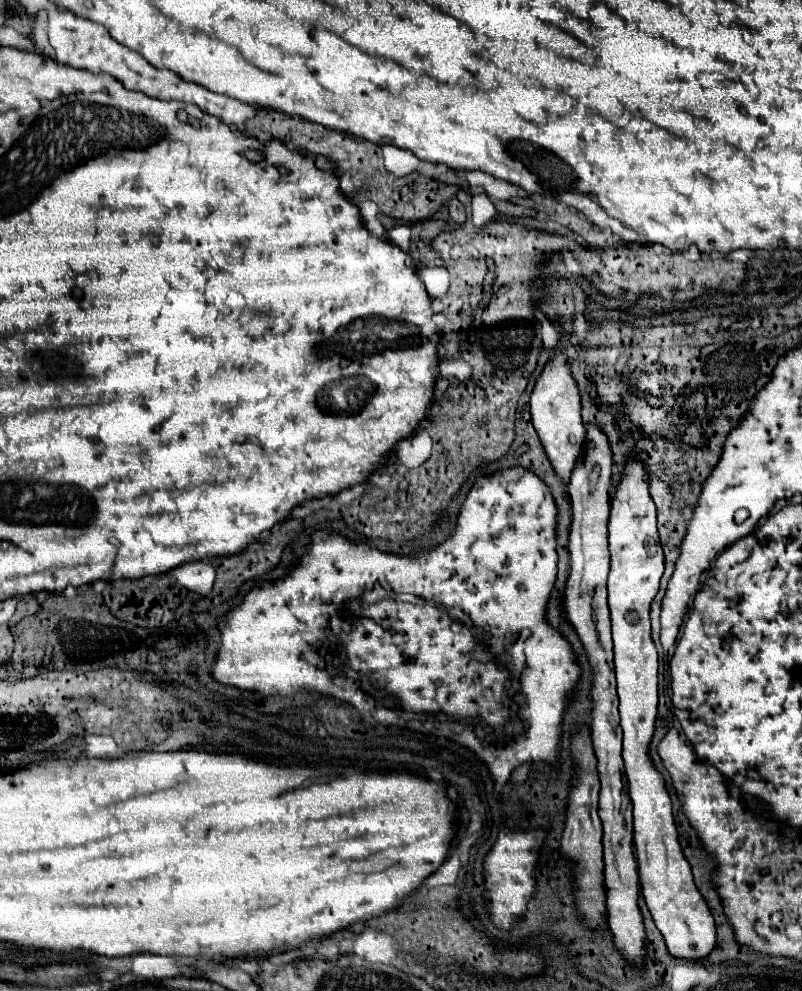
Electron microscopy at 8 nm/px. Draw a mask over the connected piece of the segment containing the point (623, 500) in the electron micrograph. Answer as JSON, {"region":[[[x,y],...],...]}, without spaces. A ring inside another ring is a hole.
{"region":[[[629,456],[623,466],[621,480],[611,494],[609,516],[609,552],[611,572],[607,580],[609,610],[615,644],[615,672],[619,714],[623,728],[623,760],[633,802],[635,818],[635,856],[639,864],[639,882],[645,904],[655,920],[655,926],[667,942],[673,958],[699,962],[715,948],[715,920],[705,904],[705,898],[693,884],[691,866],[685,860],[673,814],[671,798],[665,790],[661,774],[653,768],[647,748],[655,730],[657,716],[657,650],[651,640],[649,604],[659,590],[663,576],[663,548],[657,532],[655,502],[649,494],[649,478],[641,458]]]}

